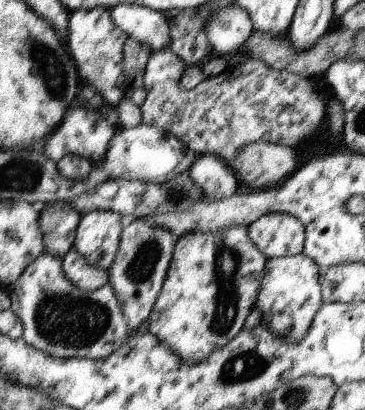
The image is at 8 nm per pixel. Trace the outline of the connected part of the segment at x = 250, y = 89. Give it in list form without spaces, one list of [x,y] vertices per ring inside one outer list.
[[[171,49],[154,52],[144,73],[143,88],[147,90],[146,101],[140,106],[142,123],[145,126],[156,126],[169,131],[169,134],[183,141],[196,156],[210,154],[217,156],[227,165],[232,165],[240,149],[254,142],[270,142],[283,145],[297,151],[309,140],[320,135],[326,116],[326,104],[323,95],[315,88],[313,78],[301,76],[286,70],[275,70],[261,60],[245,60],[243,64],[227,66],[215,77],[205,77],[205,80],[192,88],[183,91],[179,86],[183,72],[187,68],[185,62]]]

